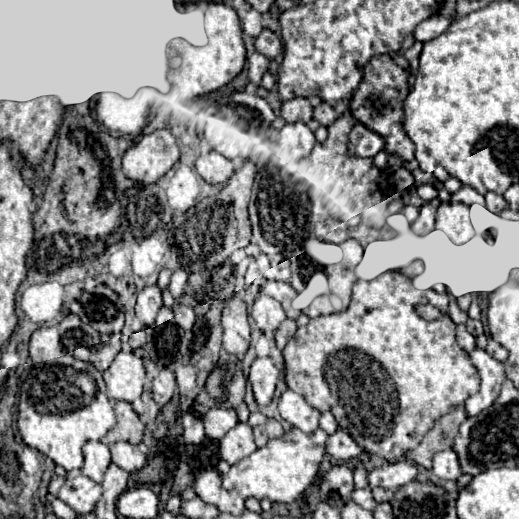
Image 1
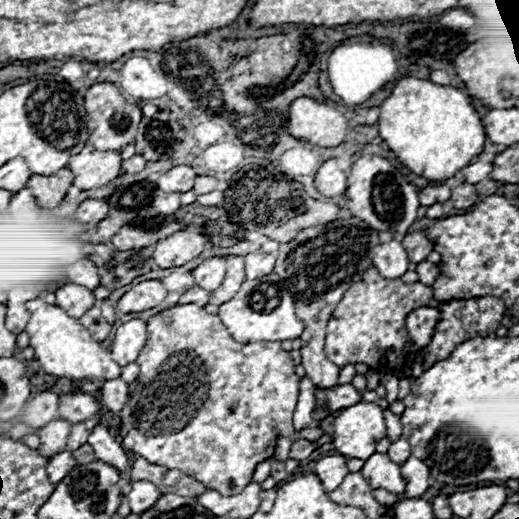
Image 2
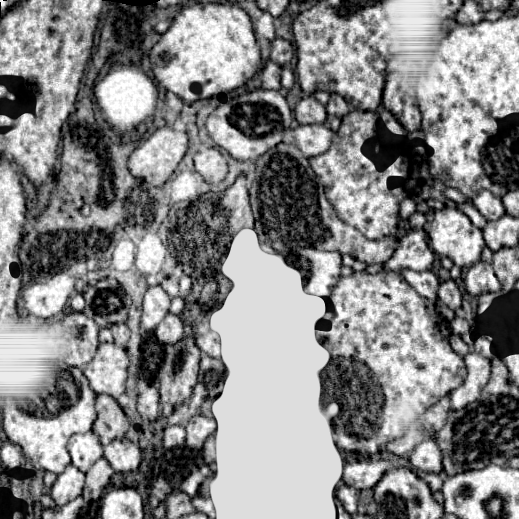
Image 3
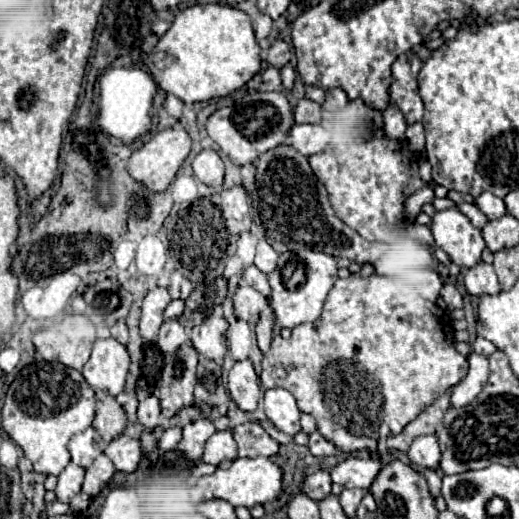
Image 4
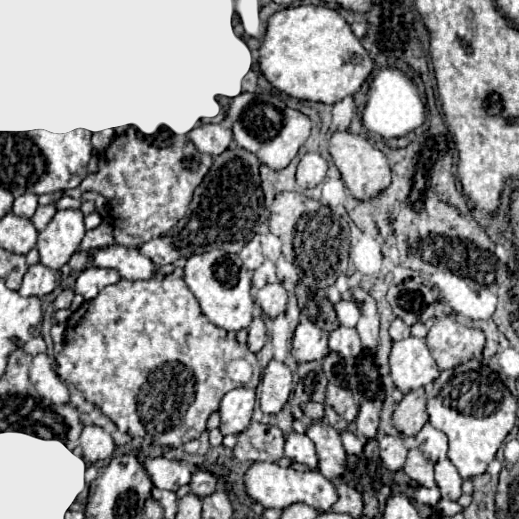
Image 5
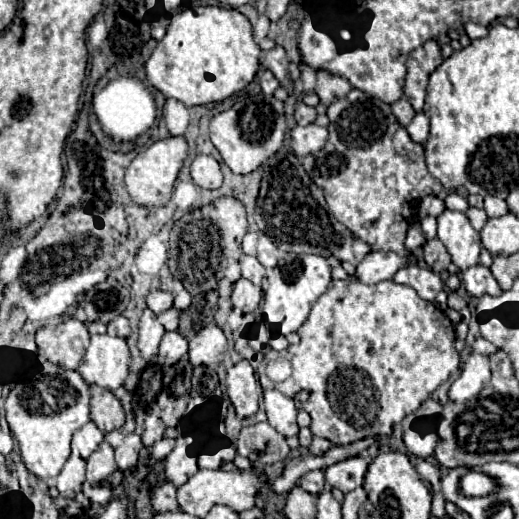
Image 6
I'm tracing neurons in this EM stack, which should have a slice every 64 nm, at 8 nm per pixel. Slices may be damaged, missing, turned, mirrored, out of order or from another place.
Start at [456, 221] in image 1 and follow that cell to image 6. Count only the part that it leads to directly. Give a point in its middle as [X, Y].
[463, 243]

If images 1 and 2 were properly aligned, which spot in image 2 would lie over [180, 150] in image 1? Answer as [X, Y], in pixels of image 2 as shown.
[336, 143]

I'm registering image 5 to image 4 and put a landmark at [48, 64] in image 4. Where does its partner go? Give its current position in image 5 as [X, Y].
[470, 64]

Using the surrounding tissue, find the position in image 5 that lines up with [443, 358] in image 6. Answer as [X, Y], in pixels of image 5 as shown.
[75, 358]

